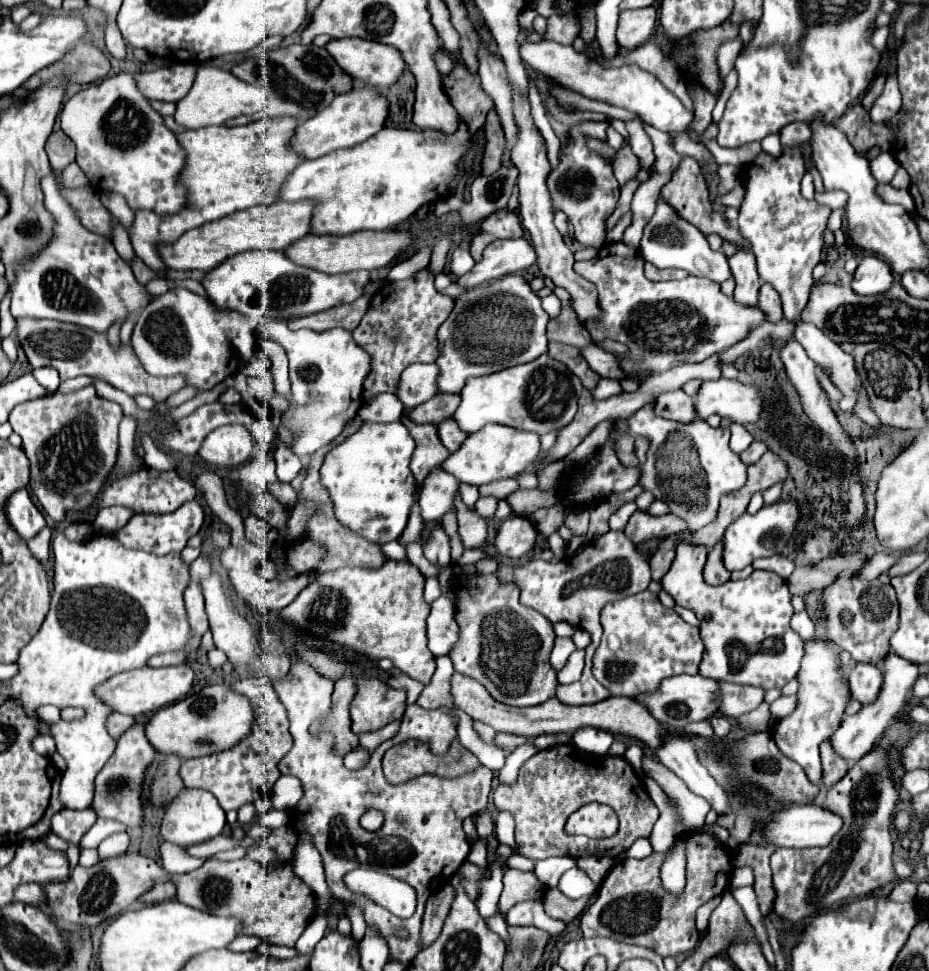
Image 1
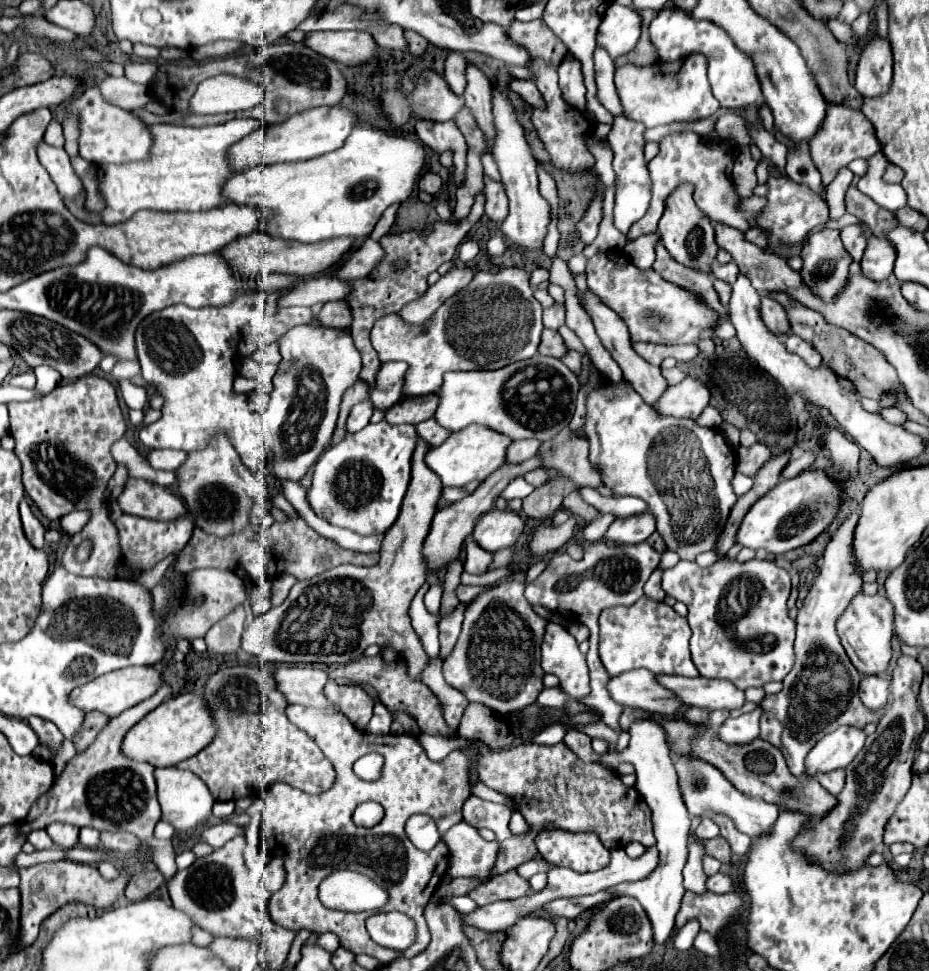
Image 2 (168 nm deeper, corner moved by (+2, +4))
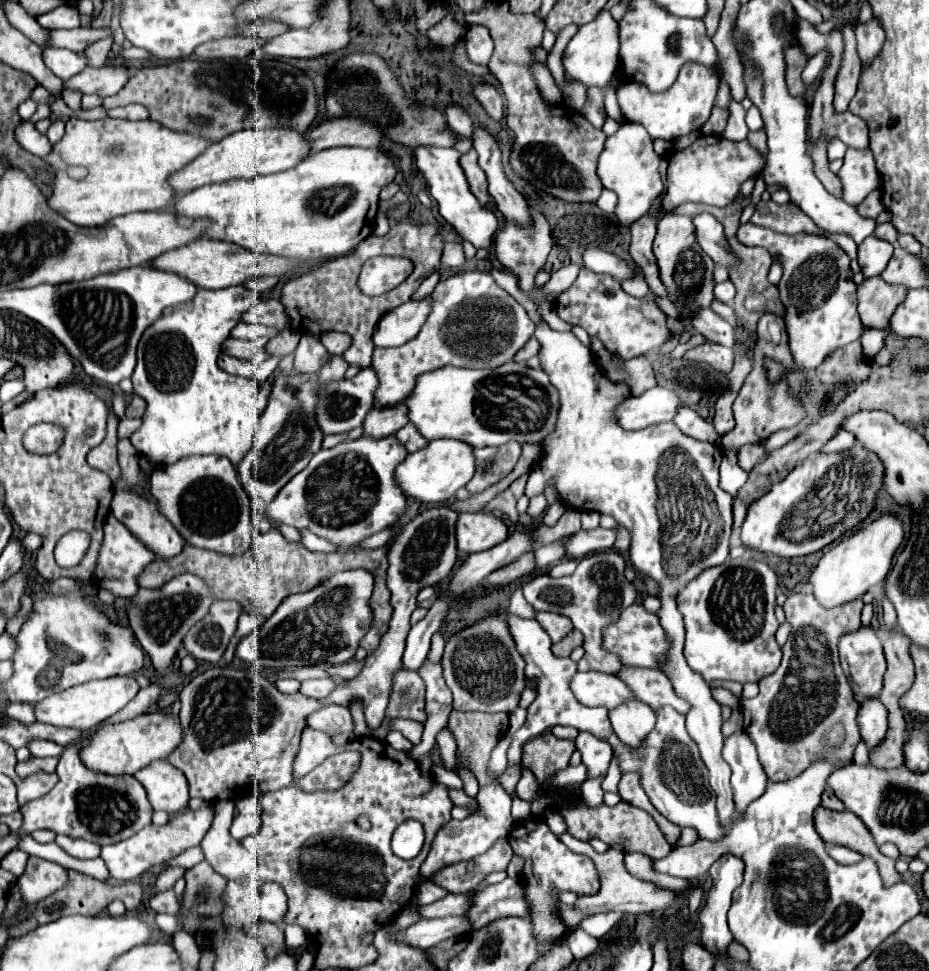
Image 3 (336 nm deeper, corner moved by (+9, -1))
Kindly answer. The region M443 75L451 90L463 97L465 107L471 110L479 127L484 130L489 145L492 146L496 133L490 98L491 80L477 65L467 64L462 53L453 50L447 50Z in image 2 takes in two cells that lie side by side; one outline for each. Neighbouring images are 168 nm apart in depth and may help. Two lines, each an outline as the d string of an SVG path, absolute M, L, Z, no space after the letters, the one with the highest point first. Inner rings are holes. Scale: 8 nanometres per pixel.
M447 50L446 59L444 62L444 77L451 90L455 94L462 96L466 79L464 72L466 70L465 57L459 51Z
M466 63L464 77L466 85L464 85L462 97L465 100L465 107L471 110L479 127L484 130L489 145L492 146L496 133L492 119L490 98L491 80L477 68L477 65L470 63Z

